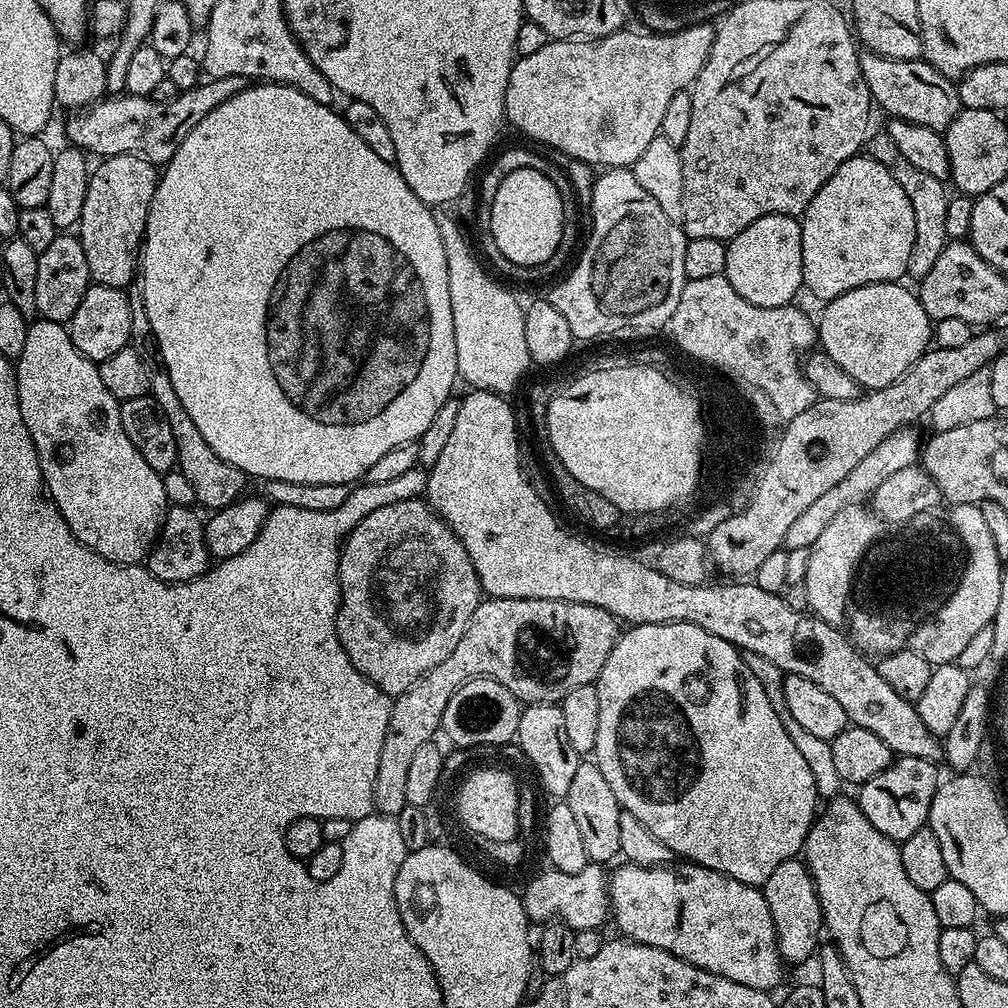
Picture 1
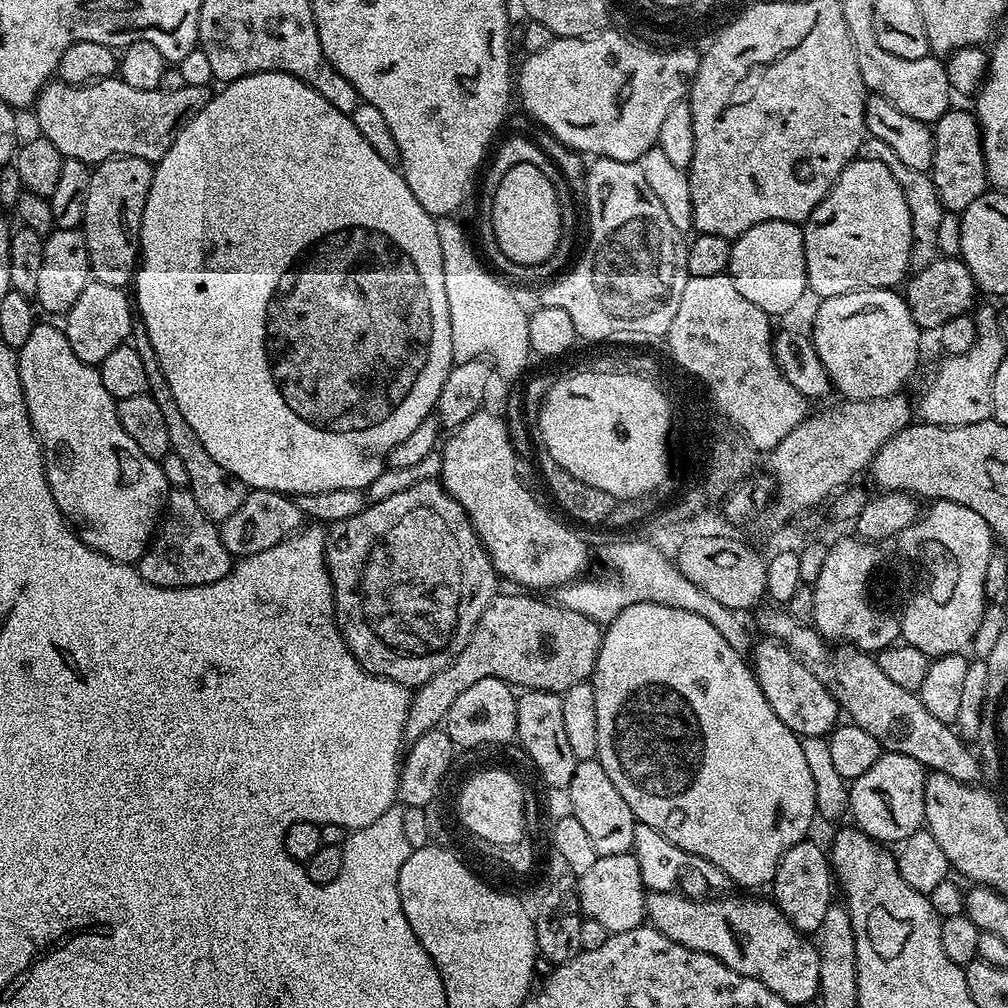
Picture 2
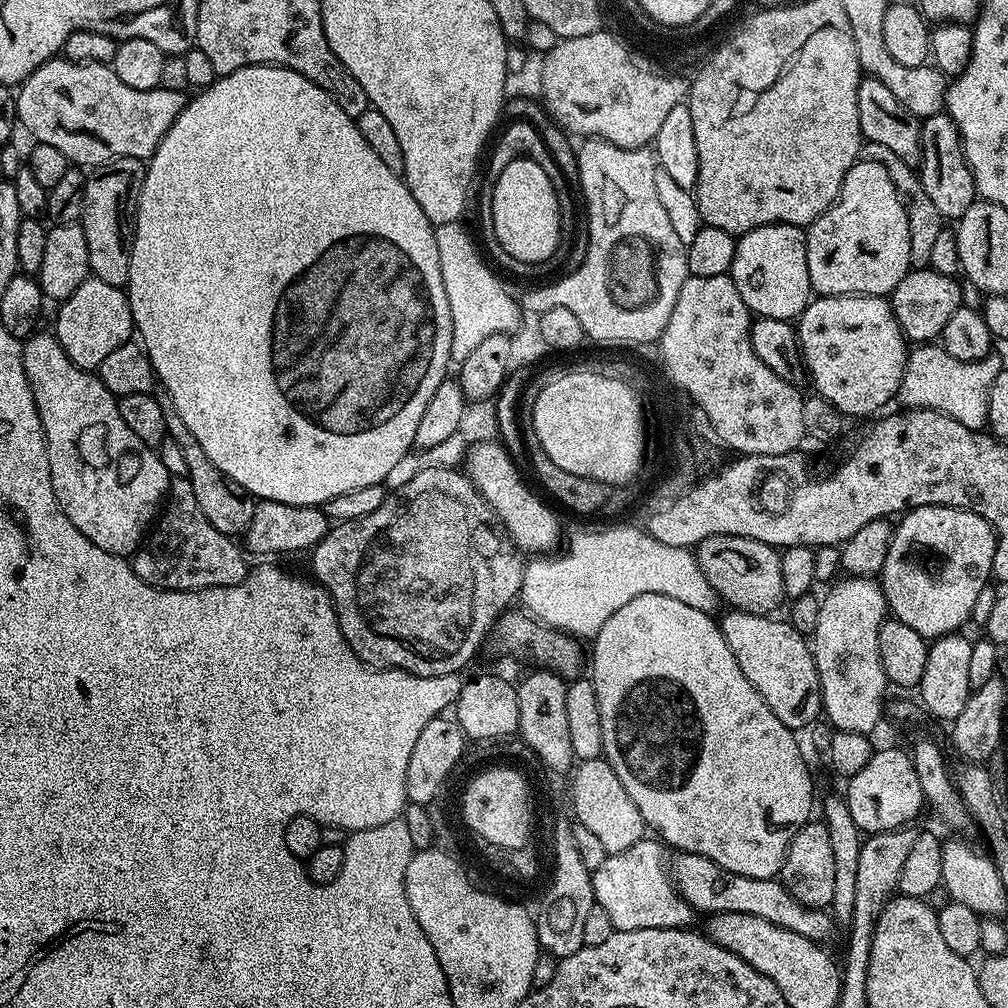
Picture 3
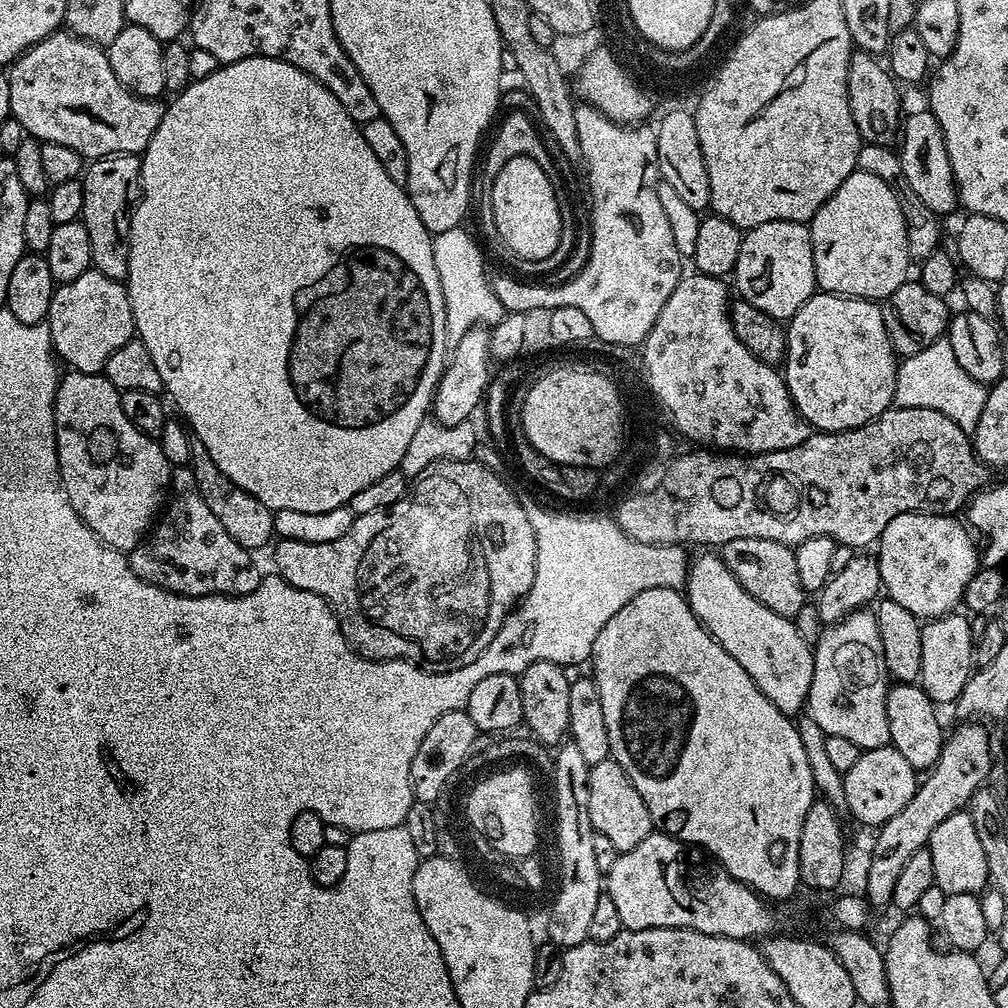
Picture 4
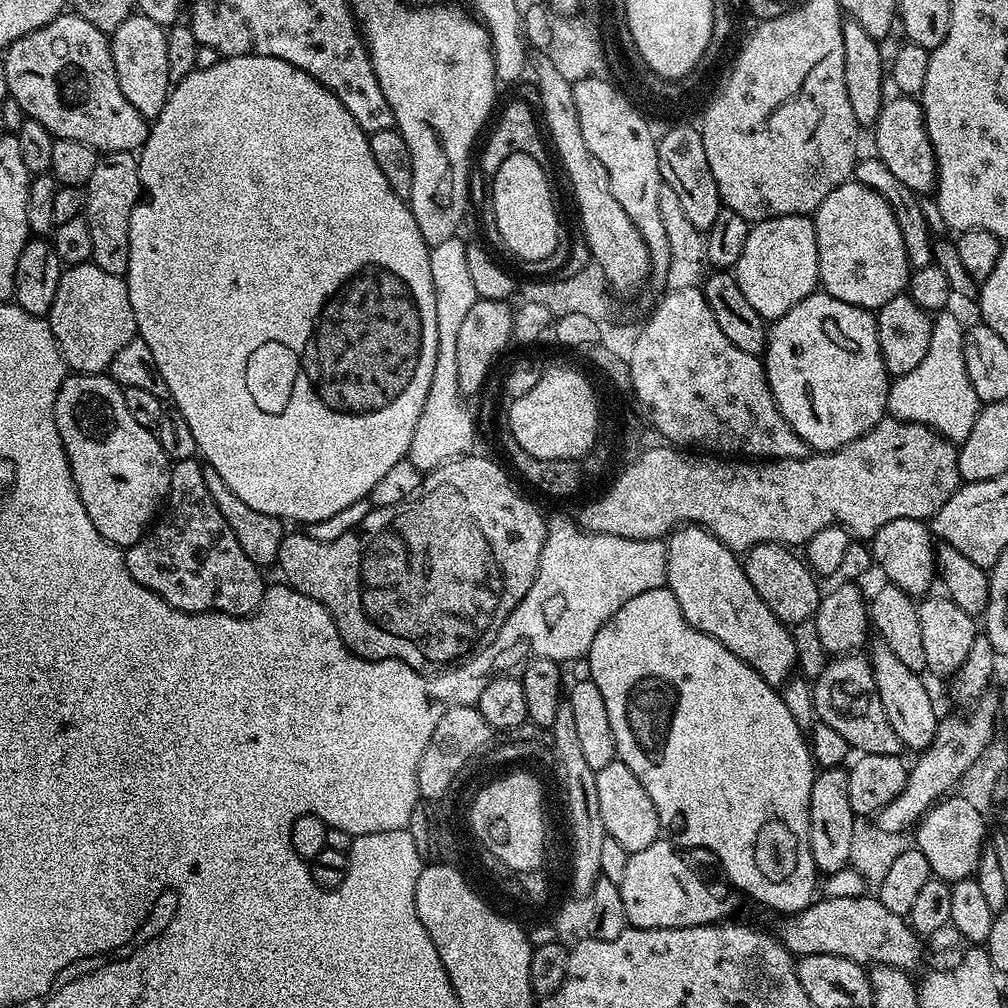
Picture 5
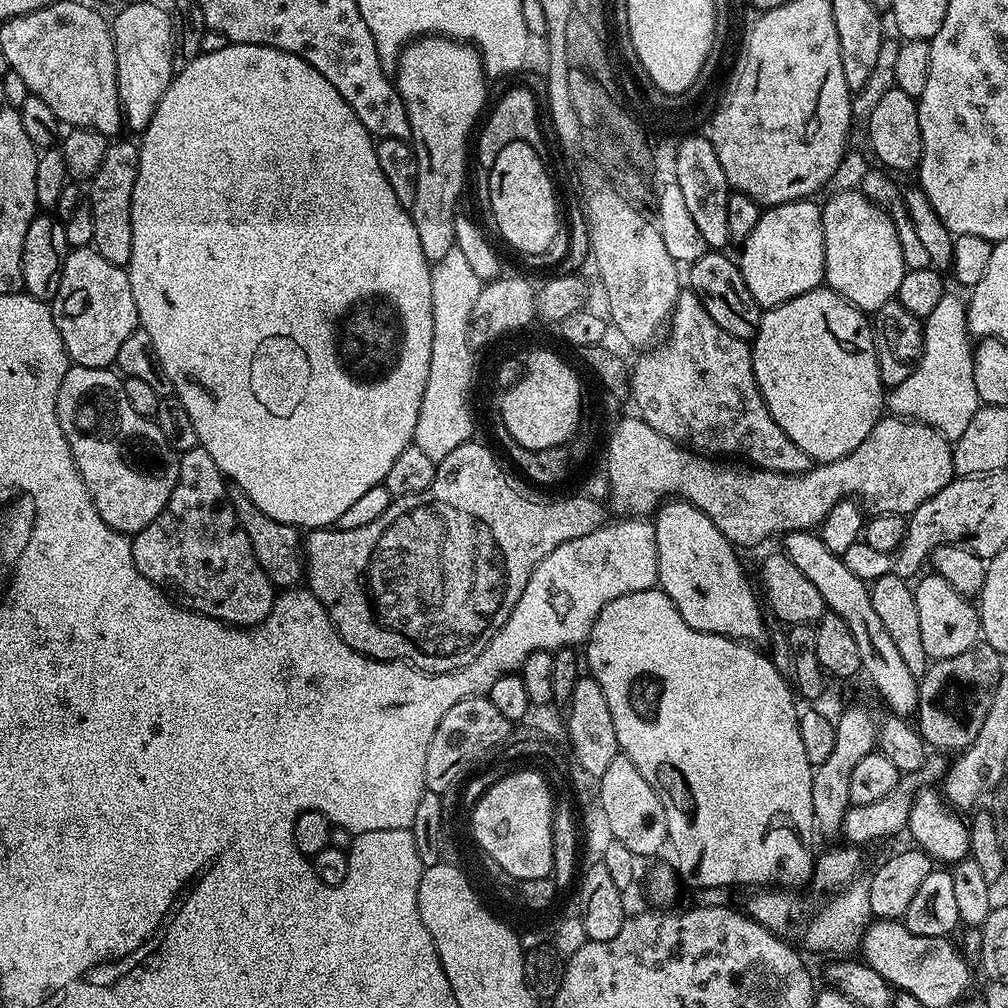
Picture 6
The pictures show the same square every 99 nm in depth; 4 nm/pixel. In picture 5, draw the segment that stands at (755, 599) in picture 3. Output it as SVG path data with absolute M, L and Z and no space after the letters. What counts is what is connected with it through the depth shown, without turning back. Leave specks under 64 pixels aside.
M756 544L748 549L742 560L746 578L750 578L750 586L758 590L758 598L762 598L773 614L789 626L813 619L822 595L822 588L816 585L818 580L812 569L792 552L795 551L783 544Z

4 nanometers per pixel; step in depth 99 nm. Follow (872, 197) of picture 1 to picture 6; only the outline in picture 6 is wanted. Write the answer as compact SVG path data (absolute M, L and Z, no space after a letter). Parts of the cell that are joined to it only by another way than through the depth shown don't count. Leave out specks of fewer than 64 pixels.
M837 191L828 205L823 205L822 234L824 235L824 279L827 287L838 293L847 304L853 304L862 313L875 314L882 306L893 303L899 294L899 287L906 275L902 248L896 237L896 228L863 192Z

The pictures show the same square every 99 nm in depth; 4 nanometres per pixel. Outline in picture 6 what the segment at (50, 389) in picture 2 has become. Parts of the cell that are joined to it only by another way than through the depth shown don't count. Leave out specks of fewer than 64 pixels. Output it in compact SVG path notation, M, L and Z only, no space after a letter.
M69 366L58 390L56 413L62 434L66 434L70 446L71 463L76 464L75 475L86 486L102 522L106 522L113 532L121 534L135 534L150 526L150 522L162 514L174 490L178 478L178 456L166 438L162 438L162 430L158 430L155 419L137 414L130 402L126 402L121 377L112 368Z

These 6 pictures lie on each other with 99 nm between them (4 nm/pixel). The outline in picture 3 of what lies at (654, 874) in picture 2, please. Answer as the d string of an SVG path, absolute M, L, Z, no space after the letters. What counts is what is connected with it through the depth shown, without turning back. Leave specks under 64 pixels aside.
M677 851L673 856L676 857L670 860L672 883L680 897L697 913L754 914L754 918L763 918L782 930L794 930L794 934L802 934L802 938L810 938L810 942L821 946L827 945L827 940L838 931L831 911L798 902L798 898L794 898L779 879L746 878L746 874L734 874L734 870L726 870L718 866L718 862L697 852Z

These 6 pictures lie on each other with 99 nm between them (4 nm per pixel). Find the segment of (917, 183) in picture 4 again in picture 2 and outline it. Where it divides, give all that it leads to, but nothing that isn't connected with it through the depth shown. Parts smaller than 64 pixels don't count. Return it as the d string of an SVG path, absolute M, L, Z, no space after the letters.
M953 106L935 122L932 137L934 138L934 162L930 173L932 181L945 210L959 214L989 187L980 126L971 111L963 112L959 106Z

